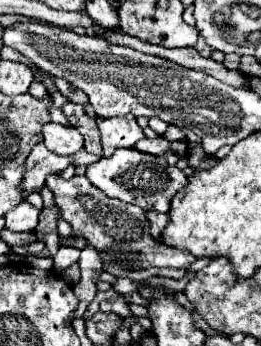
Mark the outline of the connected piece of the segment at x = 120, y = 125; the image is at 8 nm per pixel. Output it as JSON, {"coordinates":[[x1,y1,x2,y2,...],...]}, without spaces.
{"coordinates":[[132,114,98,120,98,130,102,136,104,156,110,156,116,148,130,148,144,138,142,128,138,126,136,118,132,118]]}

